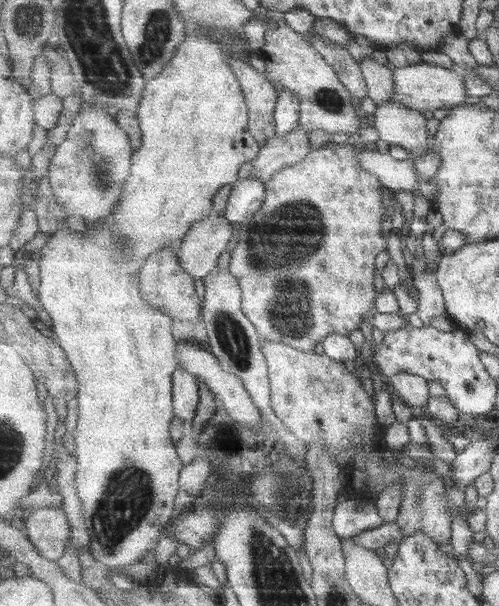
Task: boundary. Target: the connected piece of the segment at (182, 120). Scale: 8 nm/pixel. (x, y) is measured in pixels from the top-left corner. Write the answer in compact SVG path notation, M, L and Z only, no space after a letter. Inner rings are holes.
M190 27L186 33L186 39L178 46L179 50L175 53L163 72L155 78L147 81L142 102L138 108L138 119L142 130L142 145L139 152L133 154L133 172L131 178L125 184L123 196L115 208L115 214L103 218L99 228L89 229L83 234L73 232L69 228L62 228L53 234L46 242L46 245L39 250L39 269L40 285L38 294L41 298L43 309L50 316L52 321L53 334L56 336L60 345L67 353L71 364L74 366L76 377L78 378L78 421L74 432L75 453L78 462L76 474L77 490L83 501L85 522L91 537L91 553L100 563L106 564L112 573L122 574L120 570L124 566L135 564L145 558L149 550L156 550L160 540L167 534L174 512L176 511L176 498L181 489L180 475L184 467L182 457L179 456L176 443L170 431L172 420L176 417L174 411L174 372L180 366L178 359L178 340L173 336L174 320L167 314L155 310L149 306L141 292L139 292L139 274L141 268L151 254L162 250L165 246L173 246L175 252L180 251L183 239L189 235L191 227L196 223L204 223L213 211L214 198L218 195L221 188L228 185L237 184L242 175L246 172L252 161L257 158L260 152L260 144L250 131L250 109L244 95L242 85L235 76L228 60L235 54L225 47L224 34L216 38L210 29ZM119 242L125 242L131 251L131 260L123 264L115 264L115 252L119 248Z

